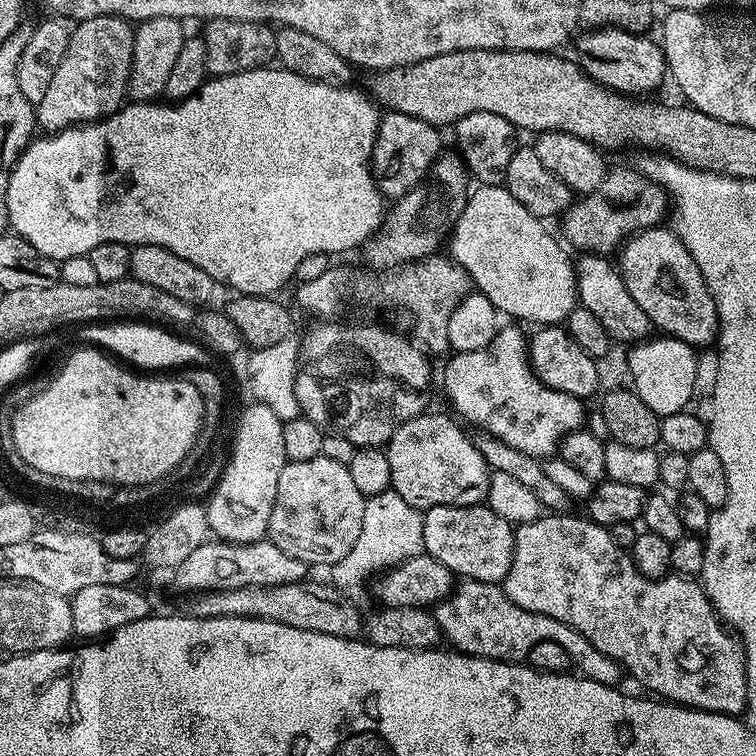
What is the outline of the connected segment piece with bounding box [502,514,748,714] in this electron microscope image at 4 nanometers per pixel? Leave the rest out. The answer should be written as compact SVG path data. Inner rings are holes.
M544 514L539 520L529 524L521 524L515 529L516 541L514 542L514 554L510 562L510 570L502 581L504 592L522 610L530 610L534 614L546 614L546 618L558 618L566 626L578 630L582 638L589 640L602 654L614 658L620 663L621 669L632 676L637 676L648 688L654 688L668 696L671 701L681 706L691 706L709 712L723 712L725 714L743 713L748 699L748 679L746 678L746 666L744 665L744 650L740 647L737 637L721 622L712 604L708 601L703 587L695 579L669 574L661 580L647 580L638 574L632 564L631 555L626 554L625 549L619 548L614 542L611 531L603 524L596 524L591 518L585 518L577 514Z

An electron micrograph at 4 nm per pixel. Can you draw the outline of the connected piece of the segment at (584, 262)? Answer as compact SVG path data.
M591 254L581 255L579 259L575 261L574 267L578 300L582 307L598 317L602 326L606 326L606 334L610 334L613 341L624 346L636 346L647 341L654 332L652 323L650 318L646 318L646 310L642 310L642 306L638 306L634 298L630 298L626 290L626 282L621 278L617 265L613 261L611 264L611 259Z

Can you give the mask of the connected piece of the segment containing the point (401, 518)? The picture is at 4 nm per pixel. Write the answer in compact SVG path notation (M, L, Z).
M389 490L369 497L364 505L362 532L358 536L358 541L354 546L350 546L350 554L346 554L346 558L331 565L331 579L335 587L341 590L352 588L350 598L353 603L359 604L358 602L364 601L368 596L366 588L372 576L380 571L383 573L392 570L404 561L425 553L423 525L423 513L412 508L396 492Z

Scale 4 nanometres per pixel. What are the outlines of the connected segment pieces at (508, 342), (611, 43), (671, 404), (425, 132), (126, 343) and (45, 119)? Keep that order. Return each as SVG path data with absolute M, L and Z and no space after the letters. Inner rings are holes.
M501 327L482 350L458 352L448 357L444 392L456 407L455 415L461 421L469 420L485 428L491 439L501 440L522 455L539 461L555 457L560 444L572 432L585 427L585 401L551 388L536 376L530 359L530 340L527 335L524 337L522 329Z
M600 30L592 35L596 36L584 36L577 42L576 48L580 51L578 63L583 68L584 73L591 80L597 80L603 88L610 88L613 92L621 94L652 94L648 92L654 91L663 80L666 80L664 49L653 37L651 40L651 35L619 30Z
M671 338L648 342L635 347L628 352L628 361L634 381L634 391L642 402L661 418L673 416L676 412L683 412L689 407L688 399L696 388L696 356L697 349L686 342Z
M385 111L379 117L376 133L372 139L370 173L381 197L405 196L413 186L424 179L436 157L441 155L440 136L437 125L427 124L410 114Z
M122 320L105 324L94 324L89 327L90 334L104 344L103 349L117 359L148 372L163 372L168 368L203 367L209 363L209 351L197 341L178 334L158 324L140 320ZM124 359L124 360L123 360ZM132 363L132 364L131 364ZM140 367L140 368L139 368Z
M104 15L81 19L71 29L66 46L66 54L62 54L62 62L58 62L58 70L54 70L54 78L42 102L35 105L36 122L41 129L69 130L77 126L89 126L103 122L115 112L120 111L126 100L128 88L128 71L132 61L133 29L128 29L129 21L123 20L123 15Z

